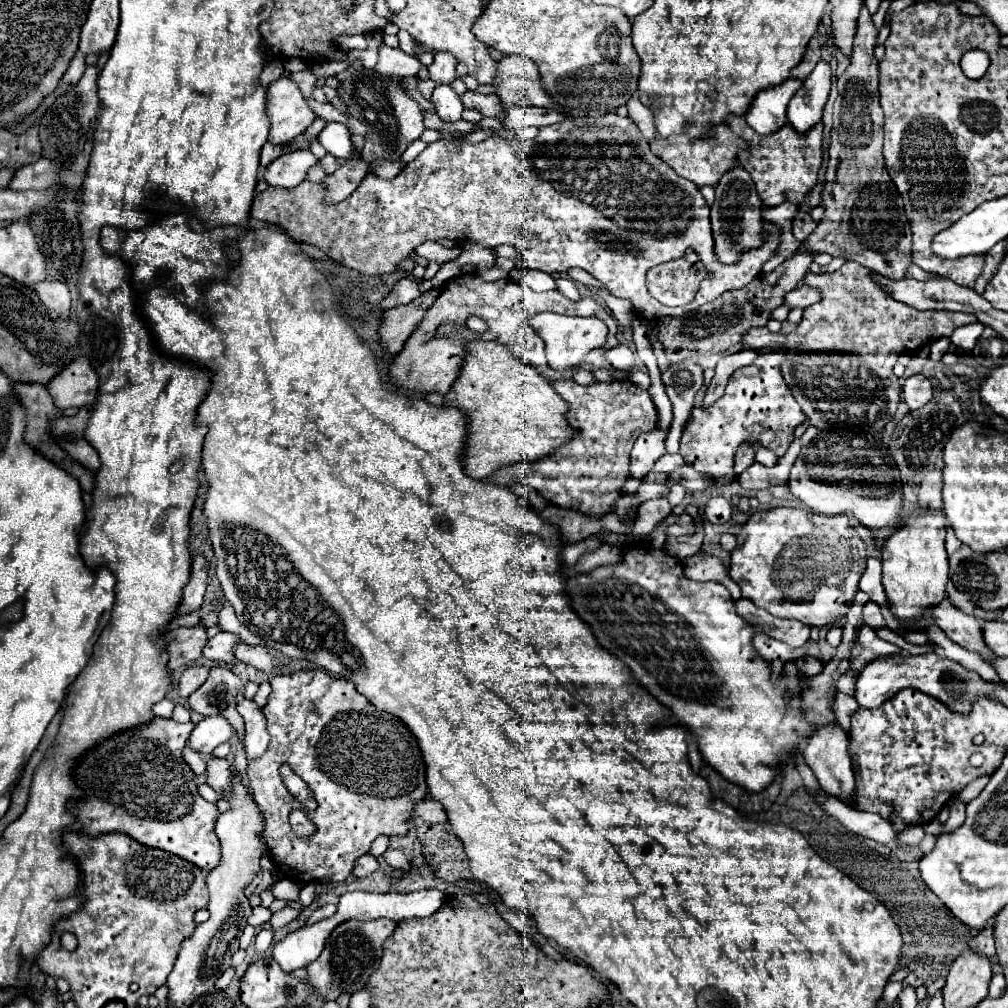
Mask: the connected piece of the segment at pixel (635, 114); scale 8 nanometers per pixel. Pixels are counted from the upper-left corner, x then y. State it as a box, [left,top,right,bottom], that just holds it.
[627,94,655,140]

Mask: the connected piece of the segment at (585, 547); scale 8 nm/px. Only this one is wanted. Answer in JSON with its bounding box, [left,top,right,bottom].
[561,540,601,566]

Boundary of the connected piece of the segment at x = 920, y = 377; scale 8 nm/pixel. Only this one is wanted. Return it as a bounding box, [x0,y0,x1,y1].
[903,374,933,410]

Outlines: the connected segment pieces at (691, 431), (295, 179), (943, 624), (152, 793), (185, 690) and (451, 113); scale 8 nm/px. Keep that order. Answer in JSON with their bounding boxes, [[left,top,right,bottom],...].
[[681,366,805,486],[263,150,317,188],[931,596,993,660],[67,718,221,872],[179,666,209,698],[431,84,463,122]]

